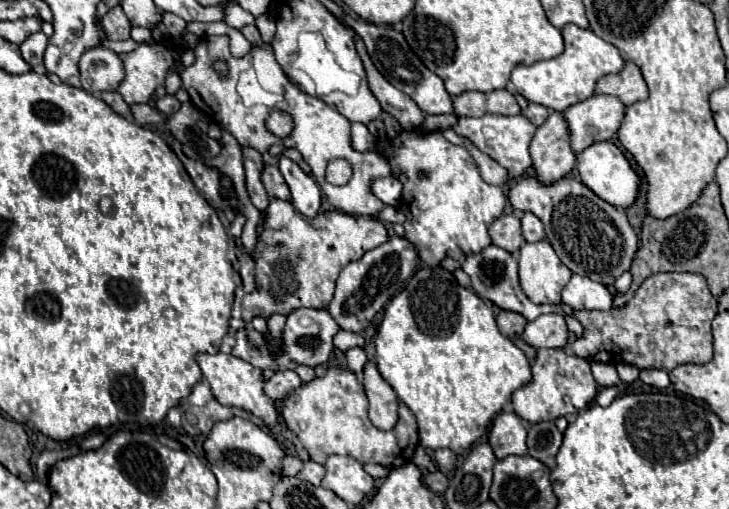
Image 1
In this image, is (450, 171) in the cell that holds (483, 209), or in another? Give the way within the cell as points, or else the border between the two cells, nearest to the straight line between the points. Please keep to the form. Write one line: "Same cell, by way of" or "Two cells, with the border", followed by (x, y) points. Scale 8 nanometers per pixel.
Same cell, by way of (459, 188), (457, 176)

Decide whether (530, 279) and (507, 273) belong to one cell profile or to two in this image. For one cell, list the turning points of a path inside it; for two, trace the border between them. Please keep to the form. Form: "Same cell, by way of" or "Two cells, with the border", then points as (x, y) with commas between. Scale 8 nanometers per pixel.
Two cells, with the border (517, 254), (519, 282), (527, 298), (536, 305), (561, 305)

